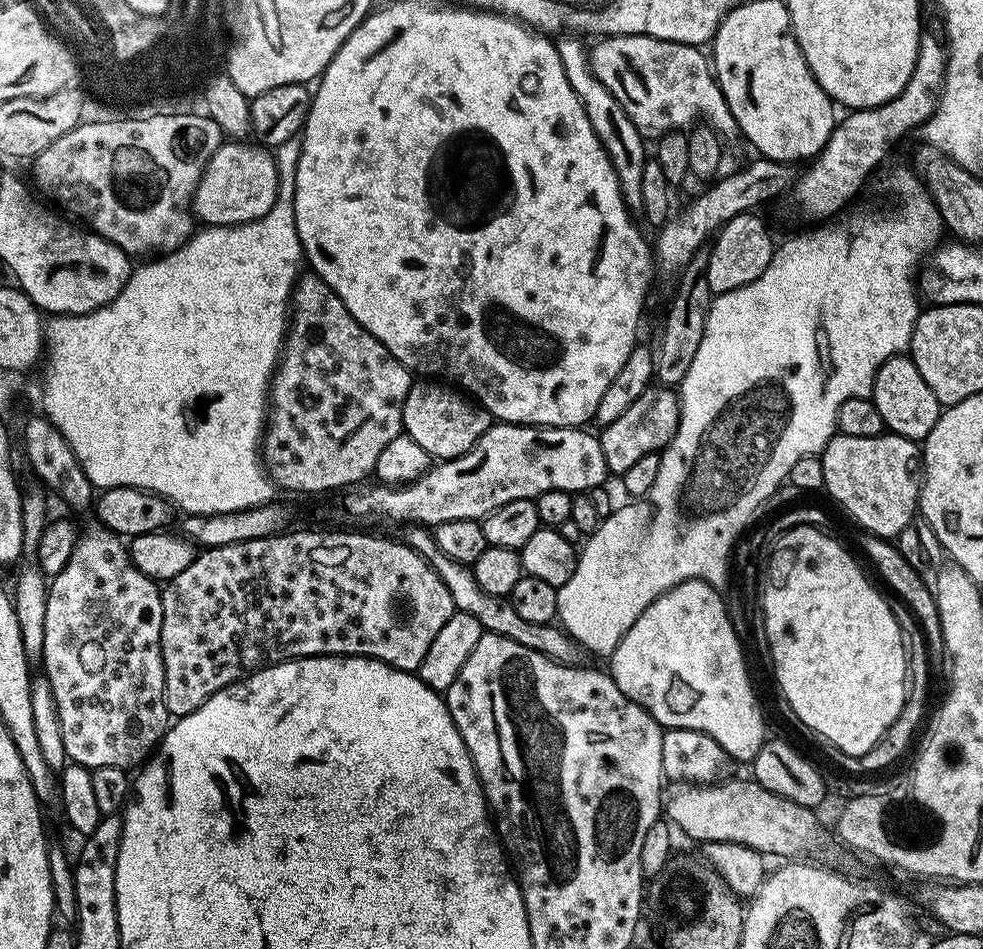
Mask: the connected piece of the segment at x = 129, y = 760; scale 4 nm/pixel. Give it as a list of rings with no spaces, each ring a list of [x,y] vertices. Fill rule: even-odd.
[[[112,534],[107,538],[109,540],[103,540],[100,536],[81,535],[76,541],[76,547],[72,549],[68,564],[58,575],[51,577],[50,587],[47,589],[42,674],[50,682],[52,704],[56,707],[58,726],[62,730],[62,746],[66,746],[68,760],[73,764],[80,764],[83,768],[114,766],[132,770],[143,765],[148,757],[159,748],[160,741],[164,739],[170,727],[170,717],[164,701],[164,663],[162,662],[162,642],[160,641],[162,638],[162,598],[160,597],[162,588],[157,581],[142,574],[132,565],[125,541],[120,536]]]

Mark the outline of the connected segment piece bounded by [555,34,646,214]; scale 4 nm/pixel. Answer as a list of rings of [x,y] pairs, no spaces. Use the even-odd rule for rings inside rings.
[[[564,34],[555,41],[558,54],[562,58],[562,70],[566,70],[566,82],[570,82],[570,90],[578,94],[578,102],[582,102],[582,110],[586,110],[586,118],[590,118],[590,126],[610,158],[614,166],[614,174],[618,174],[618,186],[622,190],[624,204],[629,212],[640,214],[642,213],[642,170],[646,163],[646,155],[644,156],[646,140],[640,135],[638,126],[630,122],[618,98],[614,98],[614,94],[610,94],[610,90],[606,90],[606,86],[598,82],[598,78],[592,72],[589,49],[586,44],[584,48],[583,43],[585,44],[585,41],[576,34]]]

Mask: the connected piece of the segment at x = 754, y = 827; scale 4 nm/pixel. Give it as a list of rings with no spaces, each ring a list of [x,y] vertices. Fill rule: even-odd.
[[[733,778],[719,784],[673,783],[664,804],[667,819],[692,840],[745,844],[769,857],[804,858],[807,852],[816,852],[823,846],[824,836],[813,809],[798,806],[798,802],[790,802],[766,790],[755,779],[747,779]]]

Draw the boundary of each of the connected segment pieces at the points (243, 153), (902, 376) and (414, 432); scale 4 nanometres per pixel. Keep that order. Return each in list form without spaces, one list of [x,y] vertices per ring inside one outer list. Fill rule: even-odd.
[[[248,142],[221,143],[220,148],[204,167],[204,173],[198,182],[196,193],[192,195],[191,211],[197,221],[205,220],[203,223],[208,226],[245,224],[251,220],[262,218],[262,214],[266,214],[266,210],[270,210],[270,206],[274,206],[274,198],[278,190],[278,174],[273,153],[260,146],[251,148],[250,145],[244,143]]]
[[[908,354],[892,356],[882,365],[872,383],[870,399],[878,406],[878,414],[882,414],[882,422],[889,433],[917,442],[923,442],[930,430],[934,430],[934,422],[938,422],[942,411],[938,398],[934,398],[934,390],[926,386],[922,374],[918,374],[918,366],[914,366]]]
[[[416,382],[403,404],[403,431],[436,460],[452,460],[472,448],[494,422],[484,408],[451,387],[434,382]]]

